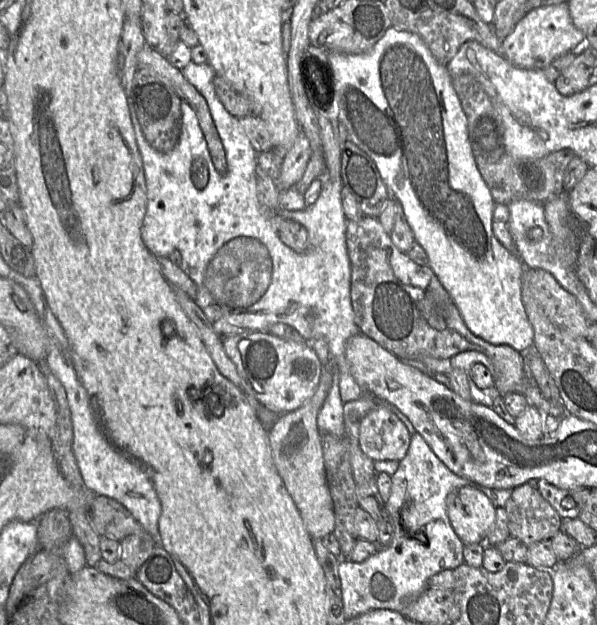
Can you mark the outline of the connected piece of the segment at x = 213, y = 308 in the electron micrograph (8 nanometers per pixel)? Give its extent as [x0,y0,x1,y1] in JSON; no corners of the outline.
[125,63,365,401]

